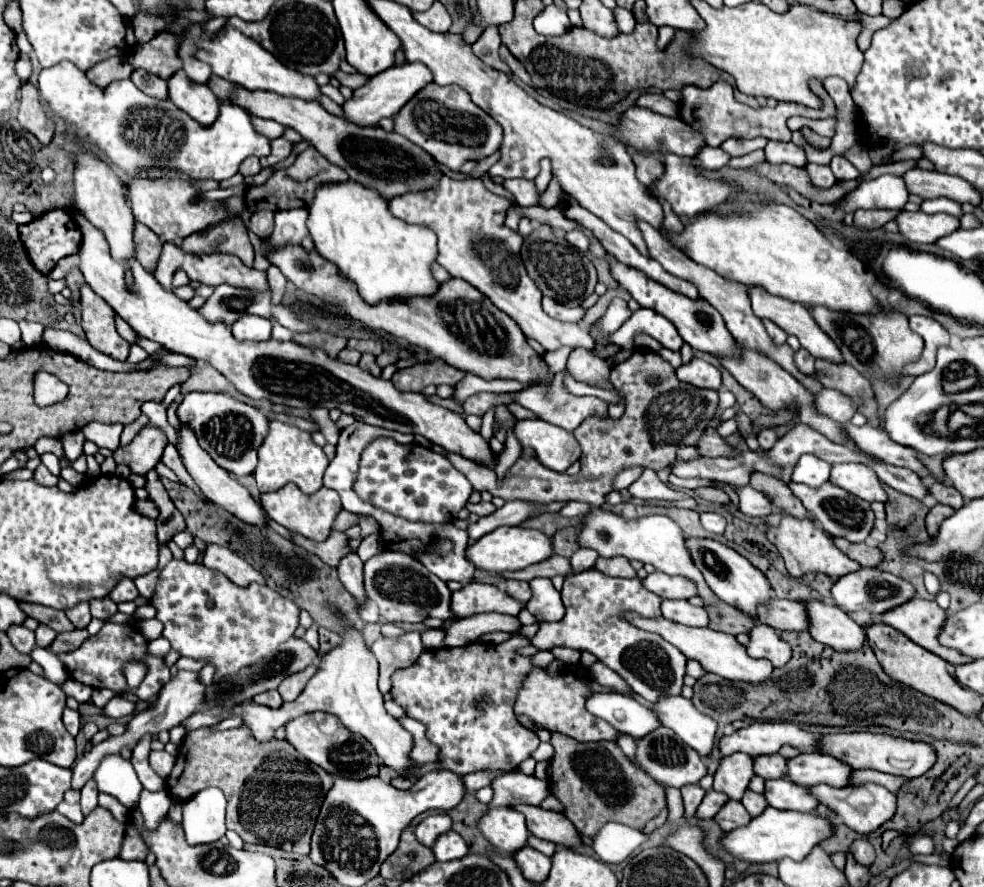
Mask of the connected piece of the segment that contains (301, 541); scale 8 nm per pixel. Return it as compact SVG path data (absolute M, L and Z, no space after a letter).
M332 530L330 536L324 542L308 540L308 538L304 538L302 534L296 534L296 532L290 532L290 536L292 536L292 542L294 544L306 548L308 552L314 552L316 556L320 556L330 566L336 566L340 562L340 558L350 552L346 534L344 532L338 532L338 530Z

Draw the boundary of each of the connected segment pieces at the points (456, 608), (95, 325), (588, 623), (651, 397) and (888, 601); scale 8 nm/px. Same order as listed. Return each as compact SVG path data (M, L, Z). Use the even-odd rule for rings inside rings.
M470 582L464 588L452 592L452 612L456 618L468 618L484 612L502 612L502 614L518 614L520 602L510 598L506 592L492 584Z
M82 286L80 290L80 304L82 304L82 328L86 332L86 340L96 350L114 356L118 360L126 360L130 344L116 332L112 308L88 286Z
M586 570L570 574L562 586L562 602L566 614L560 622L542 622L540 630L532 638L532 644L540 650L552 650L554 646L566 646L574 650L586 650L594 654L602 664L618 672L636 694L648 702L656 702L660 696L680 694L686 656L662 636L642 632L622 620L622 612L638 612L640 616L662 616L660 596L646 590L638 578L612 578L598 570Z
M636 348L628 360L614 364L610 380L614 386L620 386L622 394L626 394L626 410L620 418L590 416L590 420L584 420L574 430L574 436L582 448L582 470L578 476L546 470L536 458L520 456L506 472L504 482L498 484L492 468L478 466L472 460L452 452L446 452L446 458L470 480L478 492L488 490L492 496L500 496L504 500L528 500L540 504L578 500L588 502L590 506L602 506L604 496L612 490L614 476L618 476L622 468L652 466L652 470L658 472L670 466L670 460L678 458L678 448L694 446L698 436L702 436L702 432L708 428L714 412L718 412L716 390L694 388L692 384L680 382L674 368L670 368L670 364L666 364L658 352L646 348ZM650 376L662 376L662 384L650 384Z
M860 568L858 572L850 572L844 574L838 582L834 582L832 586L832 598L834 602L844 610L844 612L860 612L860 610L868 610L872 614L882 614L890 608L896 608L900 604L904 604L906 600L914 598L914 588L912 584L908 584L906 580L882 572L878 568Z

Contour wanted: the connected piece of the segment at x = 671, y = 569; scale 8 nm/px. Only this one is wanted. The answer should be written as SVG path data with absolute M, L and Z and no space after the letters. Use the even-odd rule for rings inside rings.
M594 508L590 510L590 516L584 520L582 532L578 534L578 542L580 546L594 548L604 558L620 554L626 556L628 560L640 560L644 564L652 564L660 572L672 576L686 576L688 580L694 580L694 586L698 588L698 598L702 598L704 608L714 606L714 592L704 582L702 572L694 568L694 560L690 560L690 550L686 548L684 532L668 516L644 516L638 520L624 520L618 514Z

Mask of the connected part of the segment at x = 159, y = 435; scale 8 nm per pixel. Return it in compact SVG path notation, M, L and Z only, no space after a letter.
M148 424L134 436L134 440L128 446L122 448L124 452L114 452L114 460L116 464L126 464L132 472L144 476L160 460L166 444L168 438L164 430Z

